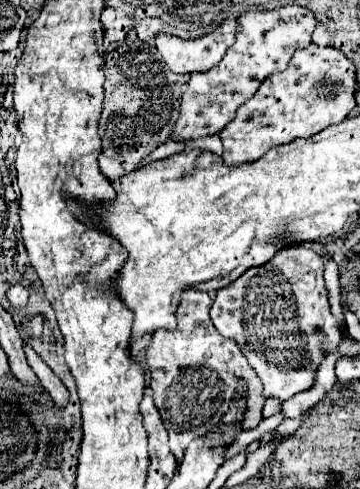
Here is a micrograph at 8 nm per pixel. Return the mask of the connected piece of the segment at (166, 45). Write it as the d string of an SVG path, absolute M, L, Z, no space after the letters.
M229 17L221 23L221 27L201 39L185 41L179 37L159 35L157 49L163 55L163 61L175 73L195 73L195 71L209 71L209 67L217 65L229 45L235 39L237 17Z

